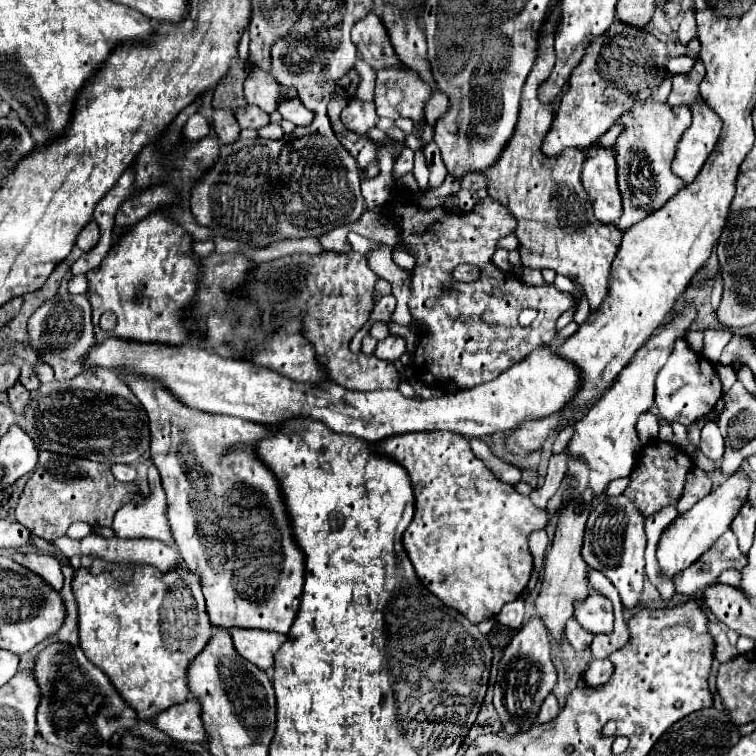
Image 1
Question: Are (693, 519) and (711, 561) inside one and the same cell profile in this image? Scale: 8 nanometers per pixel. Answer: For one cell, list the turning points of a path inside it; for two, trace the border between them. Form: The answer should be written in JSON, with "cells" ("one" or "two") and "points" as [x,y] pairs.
{"cells":"two","points":[[674,580],[676,576],[680,576],[693,563],[696,563],[699,557],[706,553],[715,543]]}

